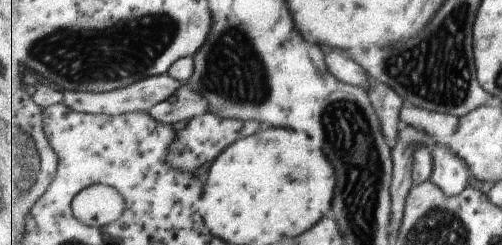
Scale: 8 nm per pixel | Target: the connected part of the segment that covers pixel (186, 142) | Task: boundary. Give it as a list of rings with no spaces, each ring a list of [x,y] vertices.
[[[207,112],[192,119],[180,130],[179,140],[173,144],[173,150],[169,152],[169,164],[173,168],[179,168],[183,172],[197,172],[205,174],[220,155],[232,147],[241,138],[243,120],[233,118],[221,118],[215,112]]]

